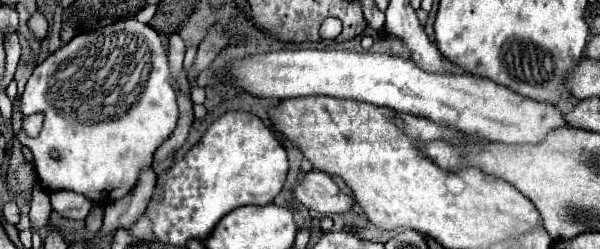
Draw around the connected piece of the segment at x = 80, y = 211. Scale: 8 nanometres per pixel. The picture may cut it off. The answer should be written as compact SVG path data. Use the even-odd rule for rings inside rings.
M58 190L58 192L50 194L50 202L52 202L52 210L56 210L64 218L86 220L86 216L90 212L90 200L82 198L80 194L74 194L72 190L68 190L68 192Z

